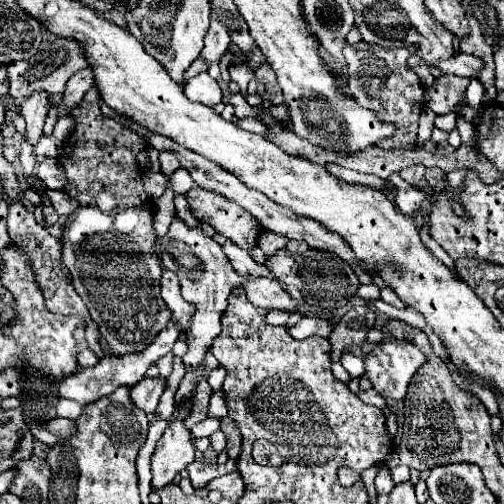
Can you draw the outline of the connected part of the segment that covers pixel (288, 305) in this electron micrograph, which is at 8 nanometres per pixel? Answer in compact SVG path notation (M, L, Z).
M248 277L244 289L248 293L248 299L258 307L298 313L298 303L280 287L278 281L272 281L268 277Z

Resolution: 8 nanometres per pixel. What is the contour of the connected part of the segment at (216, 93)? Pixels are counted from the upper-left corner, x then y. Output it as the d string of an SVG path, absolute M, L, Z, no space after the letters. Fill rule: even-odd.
M200 73L198 77L188 79L184 85L184 93L190 101L196 101L208 107L214 107L216 103L222 101L222 91L208 73Z

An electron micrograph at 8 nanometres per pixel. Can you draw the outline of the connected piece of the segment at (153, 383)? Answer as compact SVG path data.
M156 377L156 379L142 379L130 391L132 405L142 409L144 413L154 413L156 405L158 405L158 399L160 399L160 395L164 391L164 385L166 383L160 377Z

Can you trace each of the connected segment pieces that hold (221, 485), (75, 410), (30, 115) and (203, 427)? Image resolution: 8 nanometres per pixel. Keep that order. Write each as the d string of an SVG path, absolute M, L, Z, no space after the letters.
M234 471L234 473L228 473L228 475L220 477L220 479L214 479L214 481L208 485L208 489L218 489L224 499L238 501L238 499L242 497L242 493L244 493L244 483L242 483L240 473Z
M60 399L58 401L58 417L66 417L66 419L78 419L82 415L83 408L75 401L68 399Z
M34 93L20 105L20 113L26 119L26 141L36 145L42 137L42 127L48 115L48 93Z
M204 419L200 421L194 429L192 429L192 435L198 439L198 437L210 437L214 431L220 429L220 419Z

